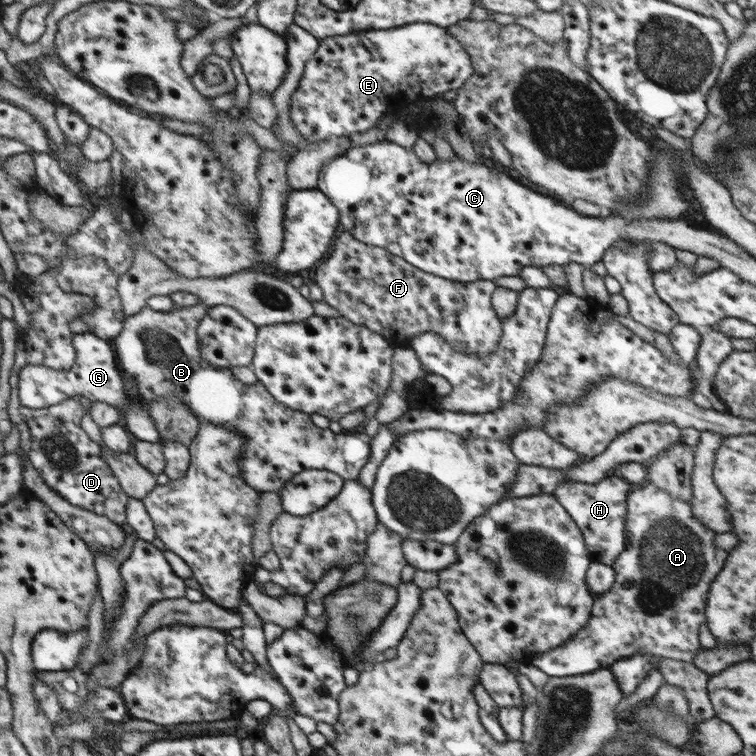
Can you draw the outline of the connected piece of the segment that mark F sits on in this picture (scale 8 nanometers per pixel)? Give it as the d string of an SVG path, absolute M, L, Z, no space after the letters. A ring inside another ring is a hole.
M346 231L336 238L334 250L330 254L327 253L322 258L321 265L314 269L314 282L322 289L324 302L328 306L338 310L338 314L350 322L382 335L393 346L410 346L414 336L426 332L442 336L445 343L455 352L478 359L492 355L499 346L503 326L491 304L492 295L497 287L493 281L477 280L462 283L434 276L412 266L404 258L393 255L382 247L356 240Z

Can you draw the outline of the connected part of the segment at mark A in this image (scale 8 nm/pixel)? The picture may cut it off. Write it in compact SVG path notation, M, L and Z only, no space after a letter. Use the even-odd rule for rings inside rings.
M646 482L643 486L633 487L629 492L628 497L626 497L626 522L625 522L625 547L618 558L614 560L612 564L615 570L615 581L612 588L608 592L598 595L594 600L594 606L591 610L590 619L588 623L580 628L580 631L576 635L572 635L568 641L563 645L560 645L554 649L550 649L545 653L540 653L540 655L534 655L532 663L536 665L542 672L548 674L548 676L574 676L584 673L590 673L600 670L600 668L610 667L618 659L624 659L630 657L636 653L648 653L654 655L655 657L668 658L670 660L678 660L680 662L690 662L692 663L692 658L700 652L700 641L698 638L700 636L700 626L707 623L706 619L706 601L708 600L708 591L712 581L716 578L716 575L722 570L725 564L726 557L728 557L728 552L722 550L722 548L716 548L714 544L714 537L716 537L716 532L706 528L694 514L692 514L692 504L686 502L686 500L680 500L680 498L671 497L666 492L662 490L658 491L651 483Z

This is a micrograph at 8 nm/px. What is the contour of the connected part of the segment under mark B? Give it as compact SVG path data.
M198 303L189 307L177 306L174 311L170 312L156 311L155 309L151 309L146 306L144 309L140 310L140 312L126 316L123 322L123 330L117 337L115 337L115 358L118 361L119 368L123 372L130 374L130 376L136 380L136 386L138 386L140 389L138 396L140 396L140 399L144 400L143 404L150 406L153 402L152 400L156 400L159 397L168 399L171 395L173 395L174 397L179 397L180 400L182 400L181 402L192 412L193 416L196 416L196 419L199 421L199 423L208 422L214 424L215 426L229 429L230 431L237 430L238 433L242 434L242 436L246 438L246 441L244 441L244 447L242 447L242 455L240 455L240 459L238 459L238 464L240 464L240 472L242 472L243 480L246 481L247 486L250 486L258 493L279 491L285 487L285 483L288 480L291 480L296 474L301 473L303 469L327 470L332 472L334 476L341 478L343 481L359 479L360 471L370 456L370 446L372 442L372 439L361 428L340 434L331 432L329 429L322 430L322 428L318 428L318 426L315 426L312 423L310 415L291 410L290 408L282 405L280 402L277 402L278 400L274 399L260 382L252 385L243 384L243 382L239 381L239 378L232 373L232 370L228 368L218 368L212 364L209 364L206 360L203 360L203 356L201 356L202 345L199 342L200 338L198 335L198 326L199 323L202 322L203 318L208 314L208 310L211 310L208 304L202 303Z

